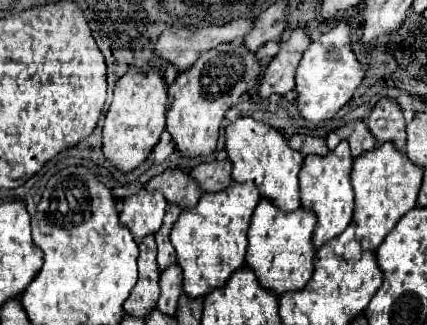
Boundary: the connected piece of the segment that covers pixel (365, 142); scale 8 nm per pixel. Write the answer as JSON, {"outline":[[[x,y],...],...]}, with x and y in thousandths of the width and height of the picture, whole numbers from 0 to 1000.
{"outline":[[[827,372],[817,378],[813,391],[803,397],[789,397],[789,403],[775,403],[770,422],[766,422],[766,458],[780,465],[794,434],[817,434],[817,452],[822,452],[822,483],[845,483],[850,471],[869,465],[883,452],[878,440],[878,422],[864,409],[864,397],[855,391],[850,372]]]}

